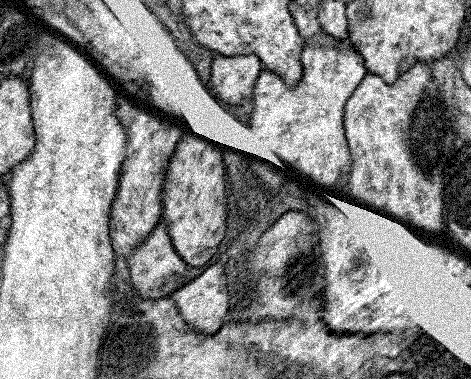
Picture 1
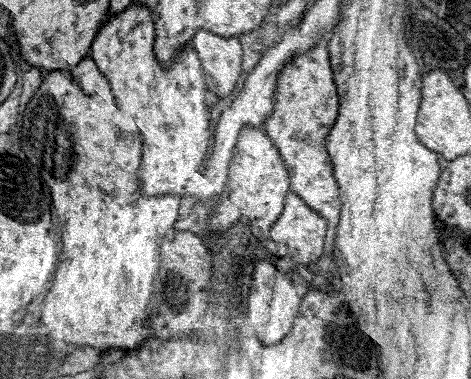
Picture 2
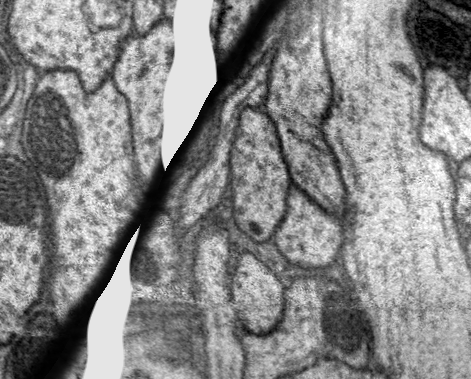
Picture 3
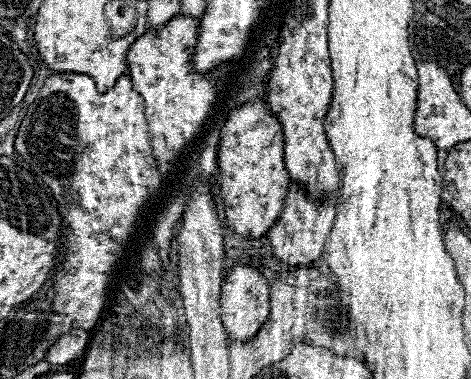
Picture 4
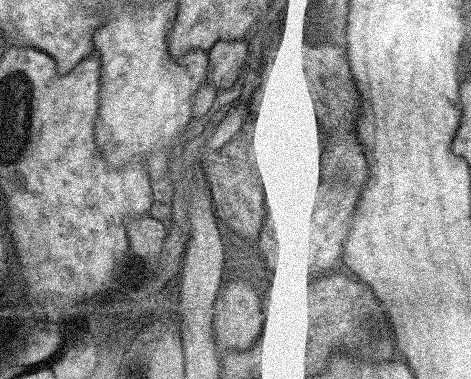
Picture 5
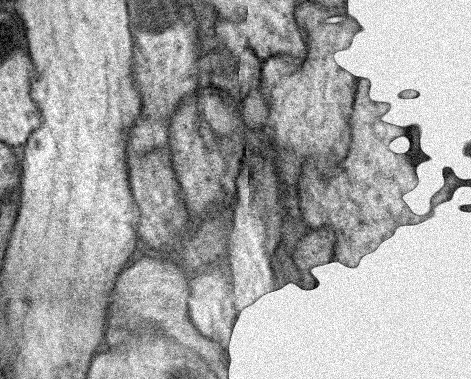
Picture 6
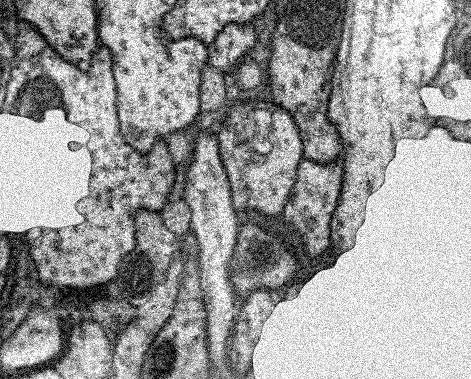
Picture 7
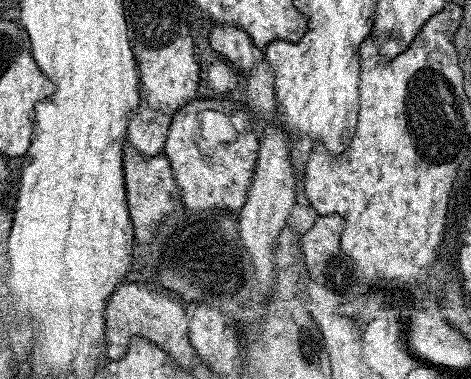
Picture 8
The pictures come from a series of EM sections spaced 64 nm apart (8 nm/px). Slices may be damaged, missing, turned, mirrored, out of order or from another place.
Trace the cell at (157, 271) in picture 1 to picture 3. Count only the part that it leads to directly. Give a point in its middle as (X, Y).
(311, 234)

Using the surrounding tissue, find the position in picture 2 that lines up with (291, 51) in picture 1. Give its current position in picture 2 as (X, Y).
(164, 24)

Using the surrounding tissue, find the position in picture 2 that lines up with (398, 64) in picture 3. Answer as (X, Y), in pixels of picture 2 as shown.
(399, 68)

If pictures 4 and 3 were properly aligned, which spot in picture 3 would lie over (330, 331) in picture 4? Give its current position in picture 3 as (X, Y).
(346, 341)

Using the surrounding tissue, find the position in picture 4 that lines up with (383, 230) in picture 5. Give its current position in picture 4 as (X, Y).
(355, 227)

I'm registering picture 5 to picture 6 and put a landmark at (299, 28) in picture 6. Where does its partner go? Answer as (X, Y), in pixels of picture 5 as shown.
(174, 19)

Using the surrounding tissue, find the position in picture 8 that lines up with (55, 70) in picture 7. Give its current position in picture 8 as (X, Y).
(412, 62)

